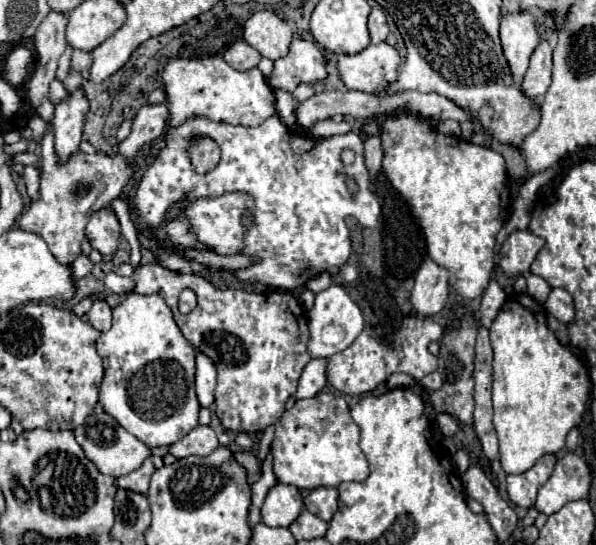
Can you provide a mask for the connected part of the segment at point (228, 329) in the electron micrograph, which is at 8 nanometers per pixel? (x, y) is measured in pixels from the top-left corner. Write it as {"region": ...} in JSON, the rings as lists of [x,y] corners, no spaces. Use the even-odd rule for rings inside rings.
{"region":[[[160,264],[138,266],[132,274],[136,294],[158,294],[166,300],[168,308],[174,314],[174,320],[192,348],[206,354],[216,370],[216,414],[224,428],[234,432],[258,432],[274,424],[286,410],[286,400],[296,392],[300,372],[308,364],[310,356],[306,354],[308,330],[306,330],[306,310],[300,300],[288,291],[268,290],[268,292],[246,292],[246,290],[216,290],[208,280],[194,274],[178,274]],[[184,288],[190,288],[198,296],[198,306],[190,314],[180,314],[178,296]]]}

